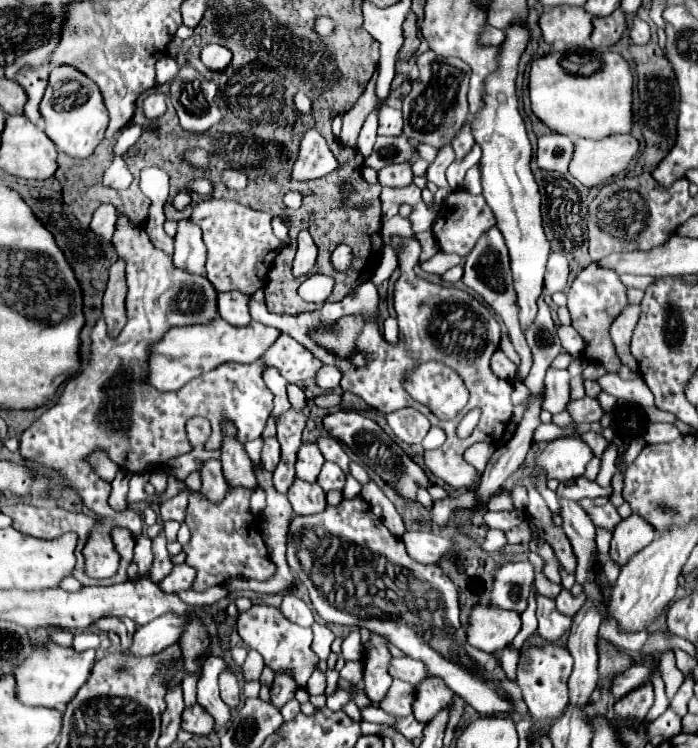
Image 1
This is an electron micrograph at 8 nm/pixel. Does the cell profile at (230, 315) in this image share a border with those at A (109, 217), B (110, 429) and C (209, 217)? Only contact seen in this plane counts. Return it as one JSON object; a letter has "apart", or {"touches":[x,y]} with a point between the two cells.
{"A":"apart","B":{"touches":[217,305]},"C":{"touches":[237,291]}}

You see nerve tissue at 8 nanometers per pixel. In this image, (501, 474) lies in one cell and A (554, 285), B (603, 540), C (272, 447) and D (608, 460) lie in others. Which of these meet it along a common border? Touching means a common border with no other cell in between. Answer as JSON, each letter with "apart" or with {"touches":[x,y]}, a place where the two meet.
{"A":"apart","B":"apart","C":"apart","D":"apart"}

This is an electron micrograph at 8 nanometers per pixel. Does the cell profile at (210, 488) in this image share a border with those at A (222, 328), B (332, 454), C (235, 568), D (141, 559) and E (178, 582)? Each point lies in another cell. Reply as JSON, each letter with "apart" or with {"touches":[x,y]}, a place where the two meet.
{"A":"apart","B":"apart","C":{"touches":[211,502]},"D":"apart","E":"apart"}

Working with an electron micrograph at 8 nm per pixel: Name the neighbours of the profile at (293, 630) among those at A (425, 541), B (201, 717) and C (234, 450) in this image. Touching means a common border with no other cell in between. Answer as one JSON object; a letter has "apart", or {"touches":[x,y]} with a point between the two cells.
{"A":"apart","B":"apart","C":"apart"}

